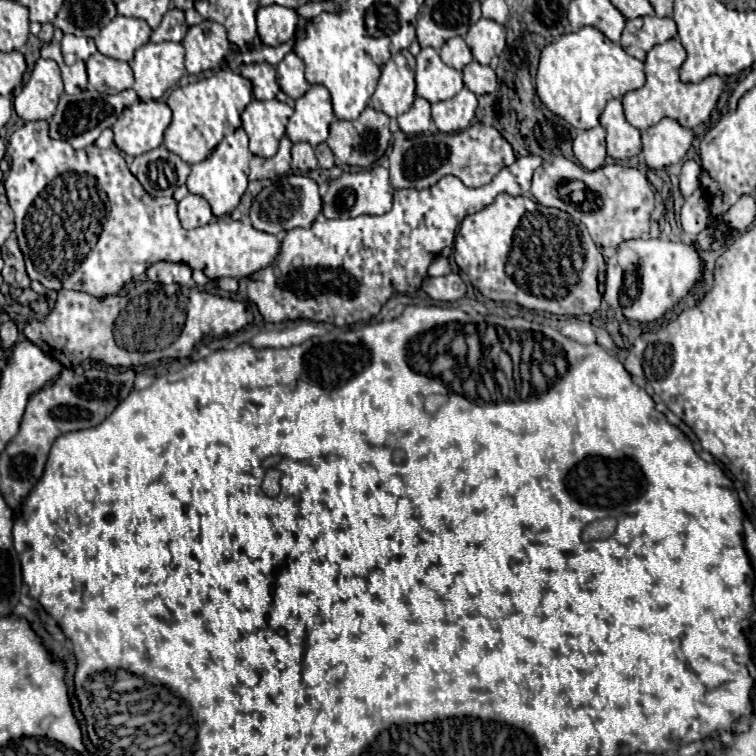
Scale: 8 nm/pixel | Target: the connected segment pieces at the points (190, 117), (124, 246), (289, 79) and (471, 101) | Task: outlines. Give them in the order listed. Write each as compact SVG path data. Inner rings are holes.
M218 70L210 76L198 78L197 81L180 84L166 98L166 104L172 110L172 122L166 128L164 146L180 156L186 164L206 160L214 152L216 144L220 144L220 140L224 138L228 120L235 128L241 126L240 114L251 100L250 80L232 70Z
M24 122L24 126L14 130L6 144L6 156L10 158L10 174L4 180L4 188L8 204L16 214L16 236L18 246L24 254L26 272L30 280L38 280L48 290L82 290L102 300L106 296L118 294L124 288L124 284L128 284L132 278L138 278L160 260L184 262L194 270L200 268L208 278L242 278L260 268L266 268L278 256L280 240L276 236L260 232L250 224L232 220L230 215L221 216L196 230L184 230L178 220L178 202L174 198L148 196L148 192L140 188L136 176L130 174L124 156L116 148L100 149L88 146L84 150L74 150L70 144L64 144L62 140L52 140L48 136L48 122ZM104 192L108 196L106 220L104 208L100 208L104 206Z
M294 52L284 56L284 60L276 66L276 80L282 92L294 100L304 96L304 92L310 88L304 78L304 62Z
M462 88L454 98L432 104L432 120L440 132L460 132L470 126L476 106L476 94Z

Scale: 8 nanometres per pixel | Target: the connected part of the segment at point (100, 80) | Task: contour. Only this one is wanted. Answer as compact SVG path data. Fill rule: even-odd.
M98 52L86 60L86 72L92 88L102 94L122 92L134 84L132 68L128 62L108 58Z

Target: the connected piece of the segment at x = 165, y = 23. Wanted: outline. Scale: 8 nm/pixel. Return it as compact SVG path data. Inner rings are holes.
M172 8L164 14L164 20L160 22L160 26L152 30L150 40L152 42L164 42L164 40L180 42L186 32L188 32L188 24L184 20L184 12Z

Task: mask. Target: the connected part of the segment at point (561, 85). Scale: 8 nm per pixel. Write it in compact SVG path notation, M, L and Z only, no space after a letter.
M584 26L542 48L536 94L552 114L564 118L578 130L586 130L598 126L598 116L608 100L622 98L626 92L642 88L644 82L644 64L640 60L626 54L620 44L610 42L600 30Z

